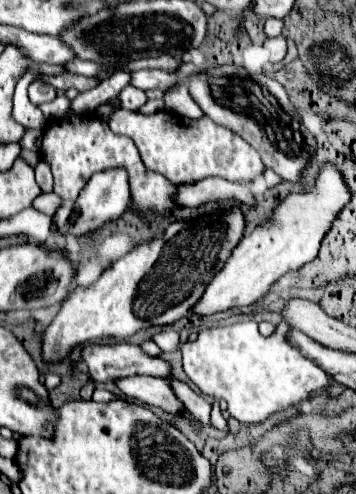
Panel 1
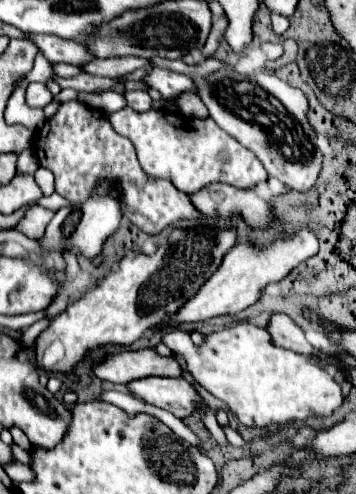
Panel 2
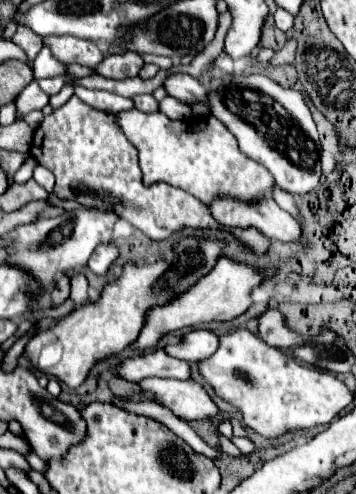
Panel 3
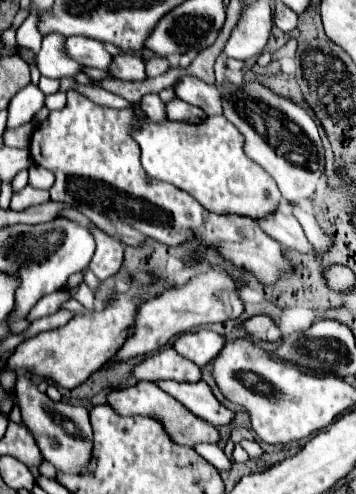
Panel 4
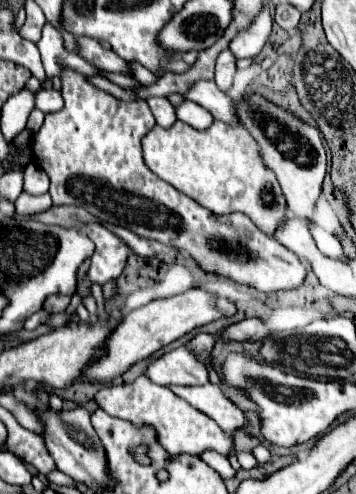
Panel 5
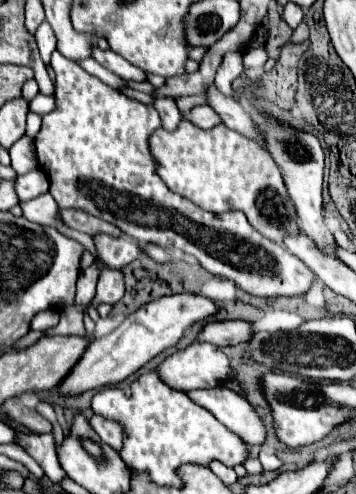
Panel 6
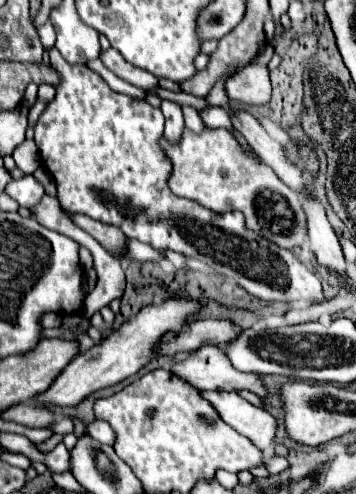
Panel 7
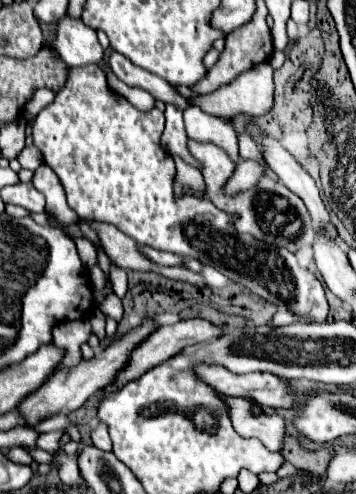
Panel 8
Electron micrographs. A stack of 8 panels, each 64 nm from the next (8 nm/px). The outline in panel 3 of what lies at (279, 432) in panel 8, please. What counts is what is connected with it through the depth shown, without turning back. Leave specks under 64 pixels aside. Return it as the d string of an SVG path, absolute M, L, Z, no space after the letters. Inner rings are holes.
M152 378L142 380L140 388L148 392L148 396L156 396L160 404L168 406L182 420L214 420L220 416L220 408L200 382Z

